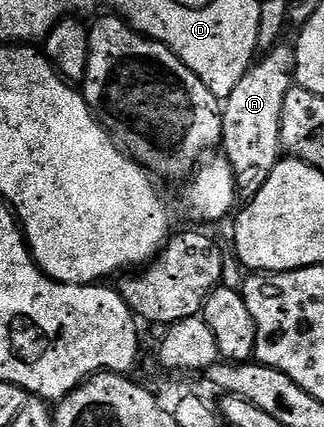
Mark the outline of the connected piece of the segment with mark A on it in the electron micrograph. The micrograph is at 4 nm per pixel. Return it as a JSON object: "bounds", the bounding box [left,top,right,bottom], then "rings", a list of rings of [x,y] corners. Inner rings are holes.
{"bounds":[220,45,297,201],"rings":[[[278,45],[272,51],[264,52],[263,57],[258,58],[250,66],[249,71],[235,85],[235,90],[231,92],[231,97],[223,101],[221,108],[221,142],[220,150],[224,159],[231,165],[233,180],[237,186],[238,196],[242,200],[248,201],[267,185],[267,177],[275,169],[275,165],[282,158],[283,148],[281,145],[281,118],[283,117],[283,97],[287,97],[289,88],[294,86],[295,72],[297,69],[297,52],[292,46]]]}

